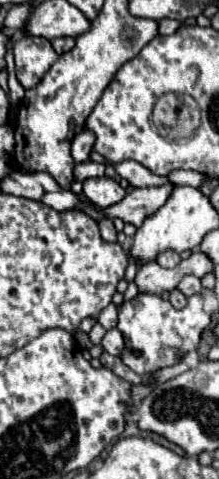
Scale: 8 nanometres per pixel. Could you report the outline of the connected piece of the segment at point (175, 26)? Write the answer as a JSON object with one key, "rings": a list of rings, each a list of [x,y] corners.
{"rings":[[[162,19],[162,21],[158,21],[158,33],[160,35],[176,33],[180,27],[182,27],[182,21],[176,21],[176,19]]]}

